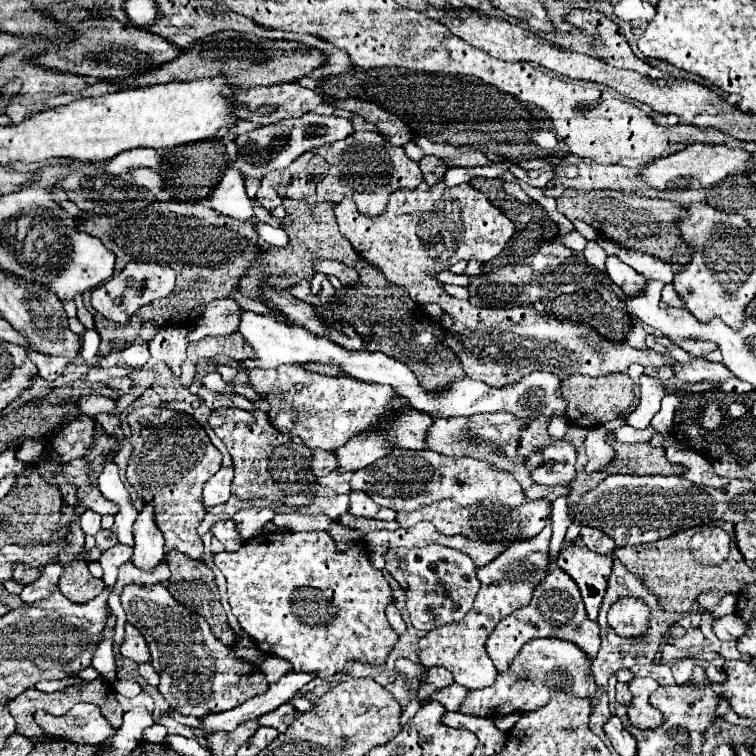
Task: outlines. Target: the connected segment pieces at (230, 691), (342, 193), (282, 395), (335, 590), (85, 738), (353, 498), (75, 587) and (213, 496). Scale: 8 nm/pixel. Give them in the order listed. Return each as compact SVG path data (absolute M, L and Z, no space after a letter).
M155 583L155 585L125 585L121 593L121 603L127 613L127 623L139 629L139 633L145 637L151 653L151 665L161 677L159 683L159 693L169 701L171 707L175 707L181 715L193 715L193 717L203 717L207 713L221 713L227 709L233 709L247 699L261 695L267 691L269 683L265 675L261 673L257 663L249 663L245 659L239 659L233 653L233 647L223 645L209 629L207 621L189 611L185 605L173 599L173 595L167 591L167 587Z
M355 131L347 139L321 145L305 155L297 157L287 169L271 171L261 179L257 199L265 209L275 209L283 199L297 199L305 203L341 203L343 197L355 201L357 209L365 217L379 217L389 201L389 195L397 189L417 189L423 181L421 169L411 161L401 147L391 145L379 133Z
M281 365L275 369L251 369L247 371L249 383L269 403L269 421L279 433L297 435L309 449L335 451L347 441L365 431L381 429L387 433L391 447L395 449L423 449L423 437L431 425L431 417L409 407L391 411L389 399L393 389L377 383L357 381L353 377L325 377L311 373L299 365Z
M277 531L277 533L261 533L253 539L249 539L247 543L241 545L241 549L237 553L217 553L213 557L213 563L221 569L221 573L225 575L227 579L227 595L229 595L229 605L231 605L231 611L233 615L237 617L239 625L243 627L245 633L249 633L249 637L257 643L257 647L263 651L263 653L269 653L269 655L277 655L277 657L283 657L287 659L295 671L313 671L317 673L317 677L321 679L329 679L333 677L335 673L339 673L345 663L351 659L351 661L363 661L363 663L385 663L389 651L393 649L393 645L397 643L397 633L389 627L389 621L385 619L385 607L393 603L391 599L391 587L387 585L383 573L379 569L373 569L371 561L369 561L369 555L367 555L367 549L363 543L355 543L349 551L345 553L337 553L335 549L335 541L325 533L325 531L311 531L311 533L295 533L295 531Z
M77 703L63 717L37 711L35 721L49 737L73 741L79 745L101 745L107 737L115 735L115 729L109 727L99 707L91 703Z
M351 491L349 493L349 513L355 515L355 517L369 517L369 519L383 519L383 521L393 521L395 519L393 509L379 507L363 491Z
M71 521L67 525L65 541L67 545L57 559L65 567L63 575L59 577L59 589L73 603L87 603L95 599L105 589L105 585L89 573L87 561L79 559L85 545L85 533L79 521Z
M221 467L205 485L203 485L203 503L207 507L213 507L217 503L227 503L231 495L231 479L233 479L233 467L225 469Z

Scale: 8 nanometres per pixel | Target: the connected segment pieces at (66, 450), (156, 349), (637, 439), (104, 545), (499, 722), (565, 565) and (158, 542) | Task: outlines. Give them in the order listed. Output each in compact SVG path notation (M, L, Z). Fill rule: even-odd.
M79 415L69 425L65 425L57 433L57 439L53 439L53 447L61 457L61 461L85 457L93 447L93 433L95 433L95 421L93 417L87 415Z
M171 325L161 329L155 339L149 341L149 351L155 359L163 361L171 369L171 379L177 383L181 377L181 365L187 353L187 331L181 325Z
M623 425L615 431L611 431L615 441L619 441L619 443L645 443L647 439L653 437L653 433L657 433L653 427L649 427L645 431L637 431L635 427L629 427L629 425Z
M101 529L101 531L97 533L97 549L99 549L101 553L105 553L107 549L111 549L111 547L115 547L115 545L117 545L117 535L115 535L113 531Z
M511 713L511 715L497 717L497 719L495 719L495 727L497 727L499 731L503 731L503 733L509 733L509 731L515 727L515 723L519 721L519 717L521 717L521 713Z
M577 539L575 543L567 543L561 549L555 565L577 583L587 617L597 621L597 613L607 591L607 581L613 571L613 557L593 553Z
M149 505L143 507L133 525L133 535L135 535L135 547L131 563L135 563L135 567L143 571L153 571L165 557L165 543L161 531L155 525L153 507Z

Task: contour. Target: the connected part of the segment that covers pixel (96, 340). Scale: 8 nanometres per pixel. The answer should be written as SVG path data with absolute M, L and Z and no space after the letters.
M95 329L85 331L83 347L81 347L81 357L83 357L85 361L91 361L91 359L97 355L97 351L99 351L99 343L101 343L101 337L99 337L99 333L97 333Z

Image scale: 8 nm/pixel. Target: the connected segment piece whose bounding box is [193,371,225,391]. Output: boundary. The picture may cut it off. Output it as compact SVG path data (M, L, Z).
M209 373L209 375L205 375L205 377L201 377L201 379L197 379L197 377L193 377L193 383L201 383L203 387L207 387L207 389L211 389L211 391L223 391L225 389L225 383L223 383L223 379L219 377L219 373Z

